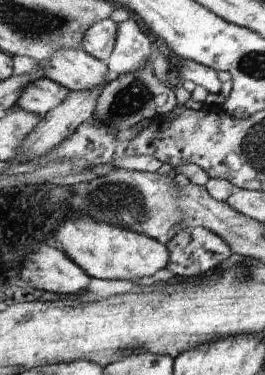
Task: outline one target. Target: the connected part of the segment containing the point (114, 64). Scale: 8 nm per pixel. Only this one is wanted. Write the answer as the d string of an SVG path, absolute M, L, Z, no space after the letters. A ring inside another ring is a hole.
M128 18L118 23L116 47L108 61L112 76L136 71L155 58L152 40L148 39L134 19Z

